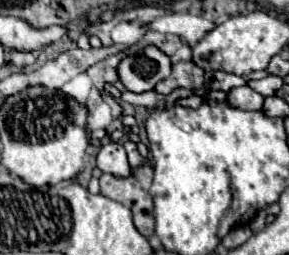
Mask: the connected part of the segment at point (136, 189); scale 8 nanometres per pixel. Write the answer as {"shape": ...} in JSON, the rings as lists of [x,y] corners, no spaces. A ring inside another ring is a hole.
{"shape":[[[149,163],[137,167],[127,179],[101,175],[101,195],[129,207],[133,213],[135,227],[145,237],[151,237],[155,227],[153,201],[149,195],[151,181],[153,181],[153,167]]]}

